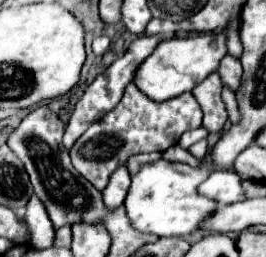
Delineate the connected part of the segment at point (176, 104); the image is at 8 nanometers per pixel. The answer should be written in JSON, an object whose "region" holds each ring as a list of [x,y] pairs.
{"region":[[[133,82],[127,84],[121,102],[107,112],[71,148],[73,166],[95,186],[105,188],[109,176],[127,162],[129,156],[139,152],[165,152],[175,146],[183,132],[202,125],[203,112],[191,92],[185,92],[167,102],[155,102],[147,98]]]}

